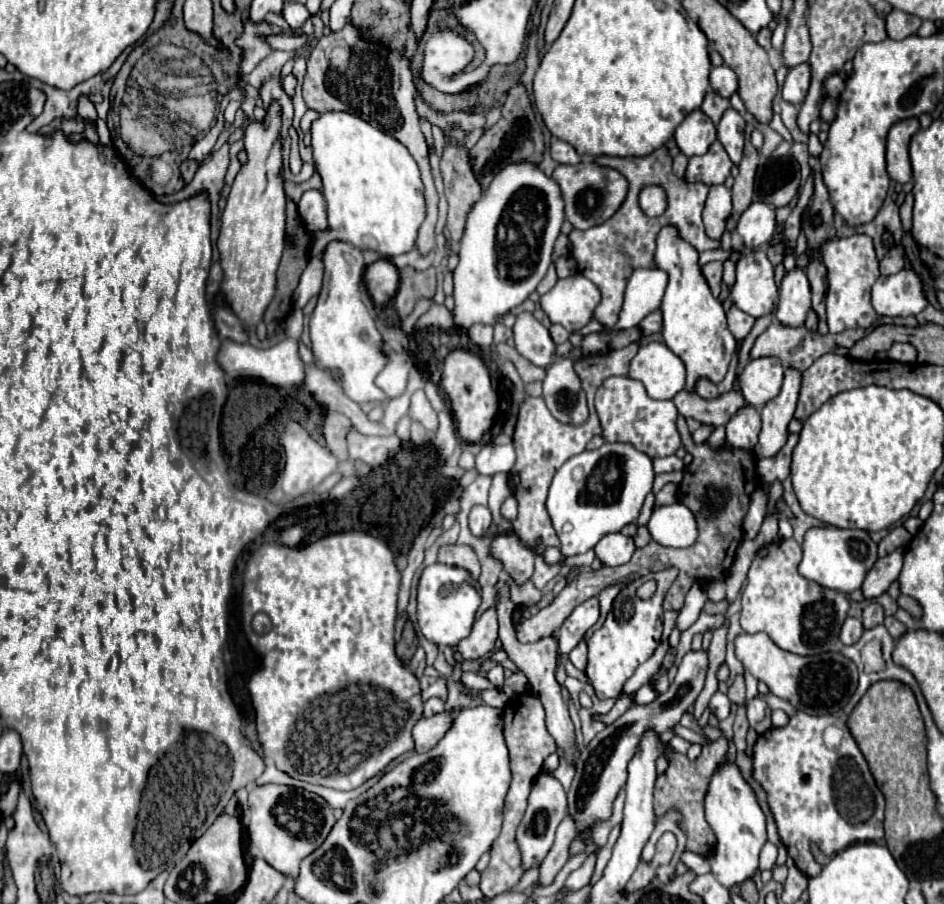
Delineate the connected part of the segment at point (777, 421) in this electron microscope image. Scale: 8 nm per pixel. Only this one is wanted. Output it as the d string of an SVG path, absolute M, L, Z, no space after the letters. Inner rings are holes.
M793 368L785 372L785 380L781 386L781 392L777 398L767 402L763 406L763 428L759 434L759 444L755 446L755 456L757 458L771 458L775 456L787 442L787 426L793 420L795 406L797 406L797 396L801 388L801 374Z

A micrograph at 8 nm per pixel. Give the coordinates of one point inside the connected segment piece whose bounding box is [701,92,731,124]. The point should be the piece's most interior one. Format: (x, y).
(713, 105)

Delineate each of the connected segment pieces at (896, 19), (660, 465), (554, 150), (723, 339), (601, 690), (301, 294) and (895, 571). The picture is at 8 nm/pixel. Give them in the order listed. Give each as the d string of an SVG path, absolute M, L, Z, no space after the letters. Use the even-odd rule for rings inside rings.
M893 10L891 16L887 16L887 36L893 40L903 40L915 34L919 26L921 26L921 18L901 10Z
M675 455L653 458L653 468L656 474L667 473L684 469L683 460Z
M551 138L551 146L549 146L551 158L557 160L559 164L579 164L581 156L575 152L575 148L559 138Z
M671 224L663 226L655 238L657 248L653 254L653 262L659 270L669 274L669 284L663 296L661 314L663 328L661 336L669 350L677 354L687 368L687 392L695 392L695 384L701 378L719 384L725 374L729 360L737 348L737 340L727 328L727 318L721 302L713 298L711 288L699 266L699 252L679 236L679 230Z
M675 567L665 568L661 572L653 572L651 576L641 576L641 578L633 580L631 584L627 584L613 600L613 608L607 614L605 624L589 636L589 640L587 640L589 658L587 658L585 672L599 698L619 696L623 692L625 682L633 676L635 668L653 656L655 648L661 642L661 630L663 630L663 606L661 604L663 604L667 588L677 578L677 572L679 570ZM647 580L655 580L657 590L649 600L641 600L641 598L637 598L635 590Z
M311 258L301 274L301 280L293 292L293 308L303 308L309 298L317 296L321 290L321 280L323 280L323 260Z
M895 550L895 552L887 554L885 558L879 558L875 562L875 566L867 572L867 578L861 586L863 596L867 600L871 600L871 598L885 594L887 588L897 580L901 566L903 566L903 550Z

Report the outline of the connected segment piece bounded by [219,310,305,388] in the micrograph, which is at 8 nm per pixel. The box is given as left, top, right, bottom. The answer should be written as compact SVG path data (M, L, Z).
M293 310L287 318L287 328L285 328L287 338L283 342L263 350L251 344L237 344L231 340L223 340L221 350L219 350L219 362L229 376L253 376L253 378L261 378L267 384L281 386L281 388L297 386L303 382L303 366L305 366L297 354L297 340L301 336L301 330L303 330L303 312Z

